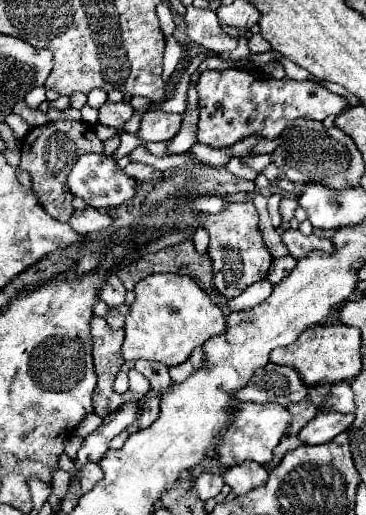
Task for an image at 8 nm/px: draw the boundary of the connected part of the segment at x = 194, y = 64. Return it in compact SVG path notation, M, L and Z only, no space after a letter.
M201 53L201 55L193 57L193 59L189 61L189 65L185 67L185 71L181 73L173 97L167 99L163 105L151 105L151 111L155 111L155 109L163 109L163 111L171 111L171 113L183 113L183 111L187 109L187 89L189 89L191 75L195 73L195 69L201 65L201 61L203 61L207 55L211 55L211 53Z

